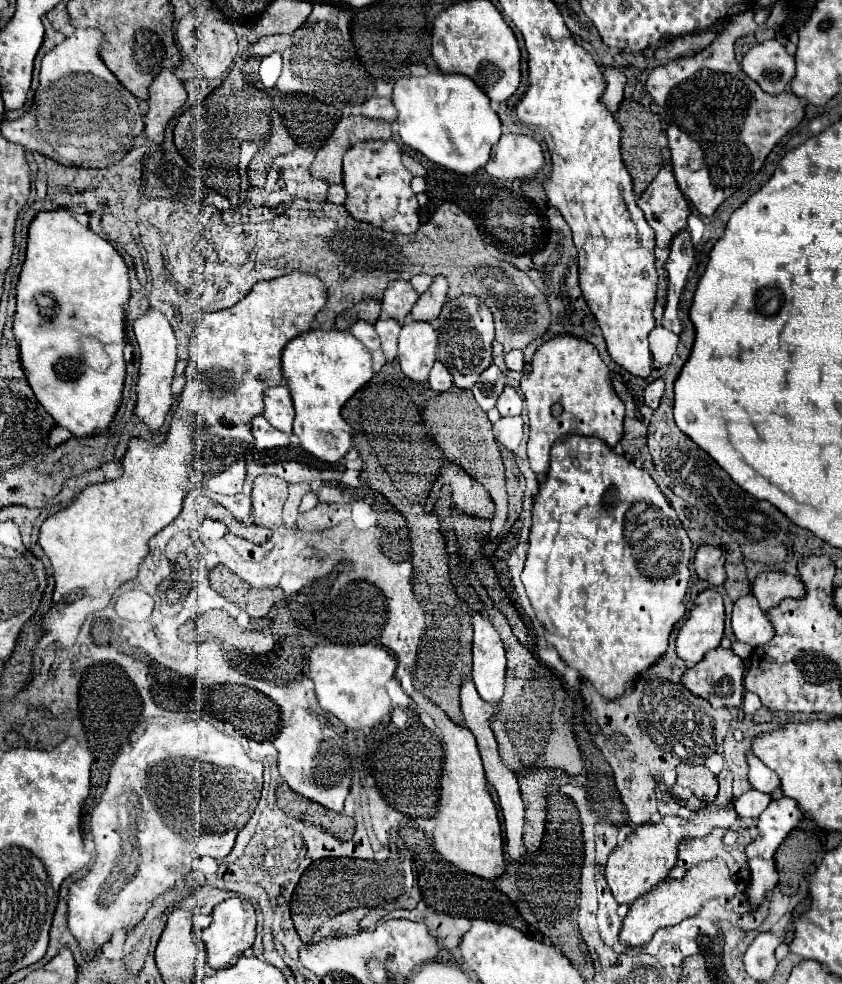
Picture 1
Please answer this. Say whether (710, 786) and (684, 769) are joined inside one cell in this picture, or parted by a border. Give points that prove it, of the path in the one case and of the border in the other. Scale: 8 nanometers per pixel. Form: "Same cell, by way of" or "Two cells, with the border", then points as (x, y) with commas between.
Same cell, by way of (697, 779)

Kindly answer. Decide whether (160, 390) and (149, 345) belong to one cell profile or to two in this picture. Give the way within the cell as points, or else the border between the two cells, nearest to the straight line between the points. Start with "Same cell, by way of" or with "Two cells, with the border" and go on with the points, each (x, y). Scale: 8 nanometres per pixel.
Same cell, by way of (156, 394)

